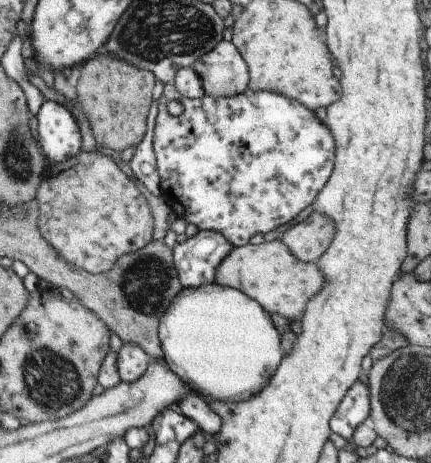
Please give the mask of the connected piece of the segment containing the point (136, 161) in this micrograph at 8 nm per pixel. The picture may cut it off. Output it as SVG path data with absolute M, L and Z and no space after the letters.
M149 129L147 135L145 135L145 139L138 145L136 153L131 158L129 167L131 167L131 171L133 171L135 177L153 195L161 197L160 175L151 141L153 141L153 131Z

